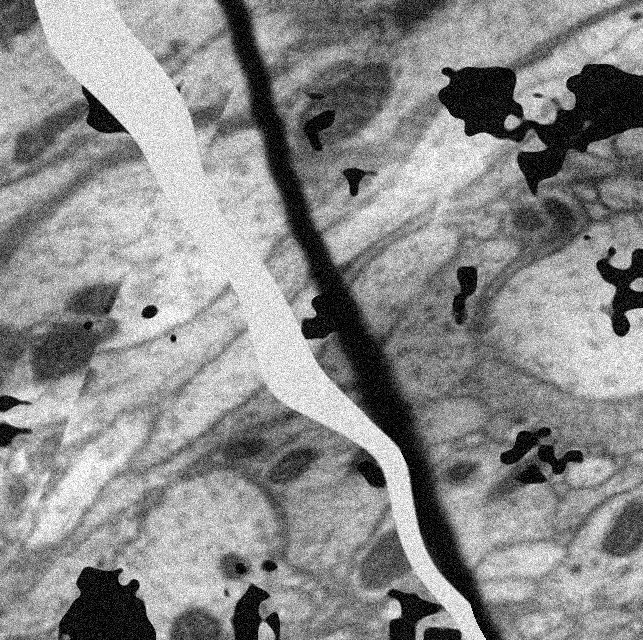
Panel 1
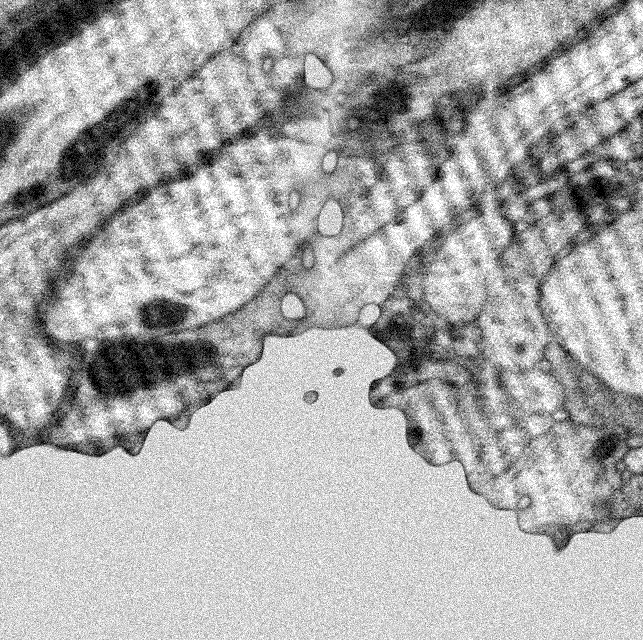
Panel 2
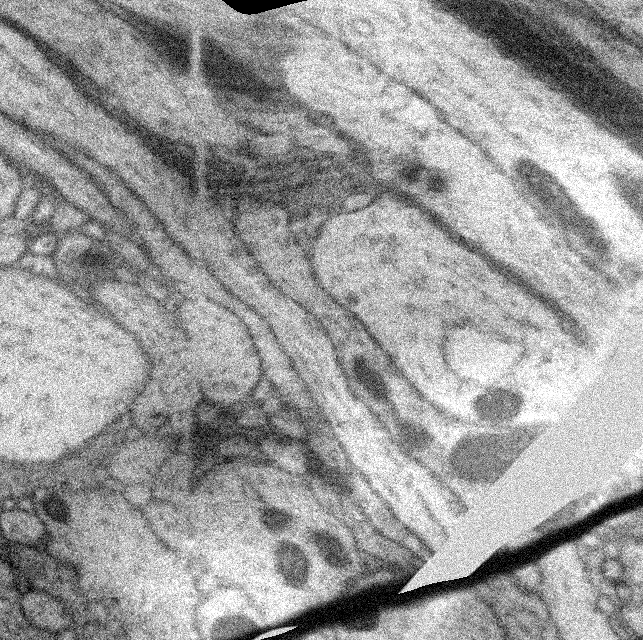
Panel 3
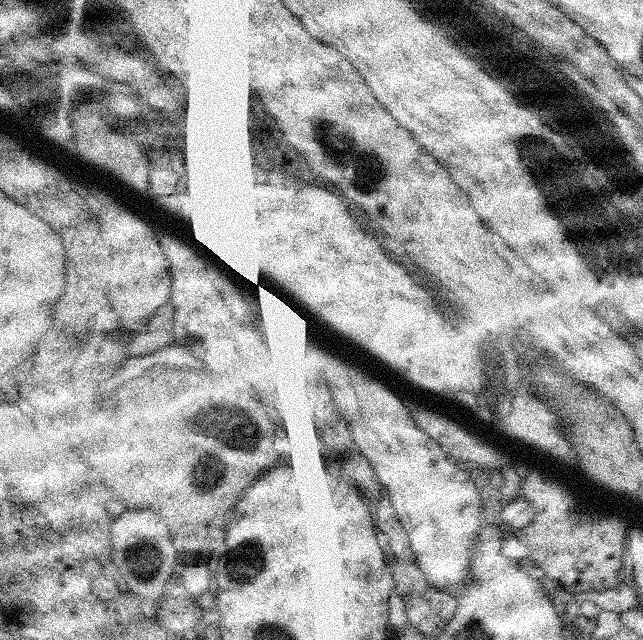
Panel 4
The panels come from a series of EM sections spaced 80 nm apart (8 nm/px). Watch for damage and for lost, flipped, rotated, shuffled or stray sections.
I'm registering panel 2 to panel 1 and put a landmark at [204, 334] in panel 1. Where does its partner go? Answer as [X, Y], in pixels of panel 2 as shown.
[264, 312]

